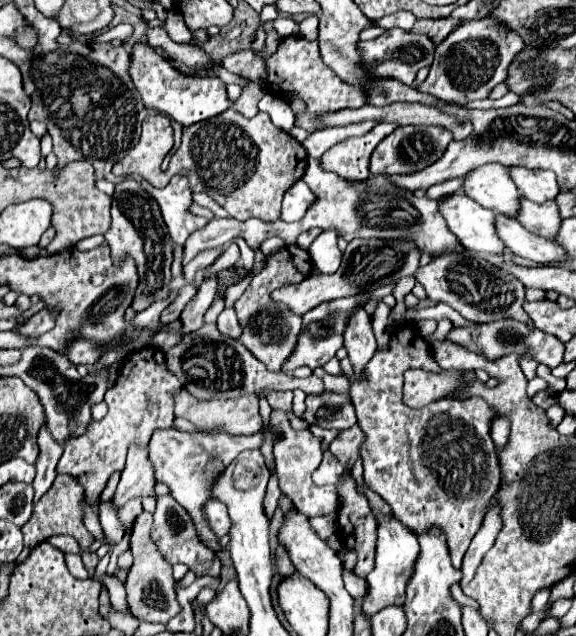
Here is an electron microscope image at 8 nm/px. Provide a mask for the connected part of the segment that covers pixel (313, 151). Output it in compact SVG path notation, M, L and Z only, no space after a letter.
M361 122L361 124L351 124L351 126L341 126L341 128L325 128L309 136L303 146L309 154L309 158L321 158L331 146L351 138L351 136L363 136L371 128L375 128L379 122Z

